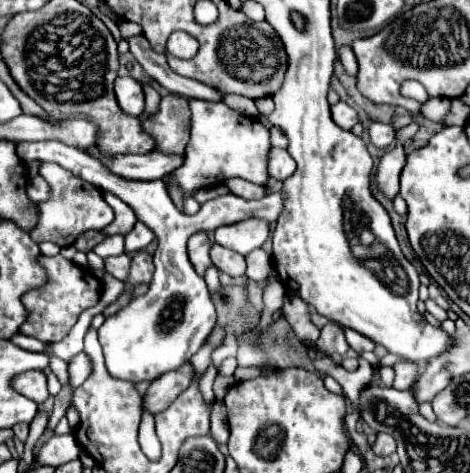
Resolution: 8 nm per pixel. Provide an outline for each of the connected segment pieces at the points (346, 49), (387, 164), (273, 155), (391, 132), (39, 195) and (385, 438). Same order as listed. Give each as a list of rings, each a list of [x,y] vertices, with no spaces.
[[[340,46],[338,48],[338,58],[344,64],[346,74],[350,74],[350,76],[358,74],[358,62],[356,62],[356,56],[354,56],[354,52],[352,52],[350,46]]]
[[[398,144],[396,148],[388,150],[382,158],[380,158],[380,164],[376,168],[376,186],[378,190],[388,198],[388,200],[394,200],[394,196],[398,194],[398,178],[400,178],[400,170],[406,162],[406,152],[404,148]]]
[[[272,148],[270,150],[270,176],[274,180],[280,180],[284,182],[286,178],[290,178],[296,170],[296,162],[294,158],[288,154],[288,150],[282,150],[282,148]]]
[[[372,122],[368,132],[370,132],[370,140],[376,148],[388,148],[396,138],[396,130],[384,122]]]
[[[34,176],[26,190],[34,202],[46,202],[50,198],[50,186],[42,176]]]
[[[378,434],[378,440],[372,446],[376,456],[390,456],[396,450],[396,442],[394,438],[390,438],[390,434]]]

